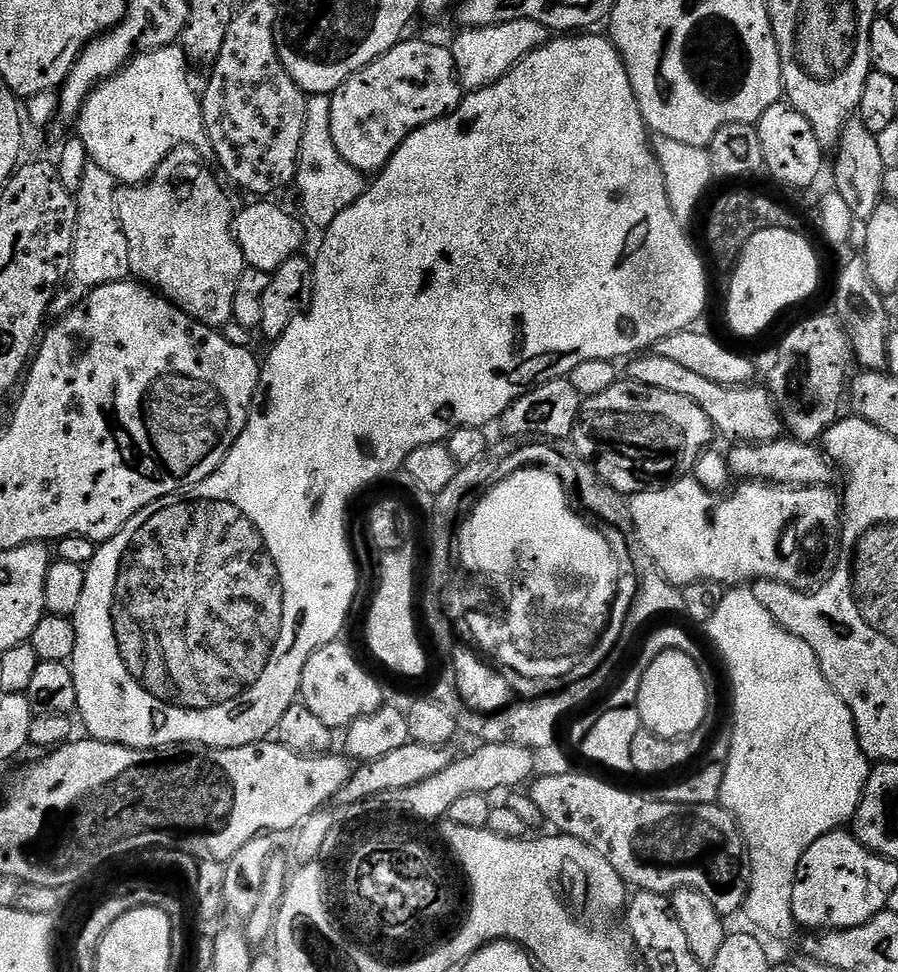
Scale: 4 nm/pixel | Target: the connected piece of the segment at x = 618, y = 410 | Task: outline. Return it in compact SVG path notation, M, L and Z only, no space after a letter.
M617 382L602 394L589 396L581 403L580 413L570 437L576 446L576 455L592 466L614 490L625 494L646 492L663 488L665 484L687 477L692 467L709 447L714 437L710 418L702 406L694 406L690 398L670 394L667 390L654 390L654 386L642 386L631 382Z

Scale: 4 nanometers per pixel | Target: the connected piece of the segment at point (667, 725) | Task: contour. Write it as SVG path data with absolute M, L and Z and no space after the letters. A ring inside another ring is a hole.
M663 652L650 662L650 666L644 669L642 686L638 690L638 702L636 709L640 712L640 723L647 731L662 738L678 738L689 736L701 731L705 726L704 719L708 716L708 688L709 681L704 678L704 669L696 665L696 660L681 652Z

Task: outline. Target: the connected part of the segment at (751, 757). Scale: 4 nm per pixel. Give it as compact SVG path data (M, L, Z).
M732 586L725 591L722 602L718 602L718 610L708 619L706 625L708 636L712 639L714 647L720 651L724 664L728 667L728 676L732 679L732 741L728 744L728 760L723 761L724 777L722 778L722 794L719 803L731 814L736 825L740 828L740 834L744 838L746 849L746 891L744 894L743 915L748 915L751 927L757 933L763 934L769 941L788 940L795 932L798 925L792 909L792 883L798 874L798 862L802 862L802 854L818 842L826 834L843 829L856 815L860 799L864 797L864 787L868 784L870 761L868 755L862 750L856 733L856 719L850 714L846 702L838 698L838 694L826 682L822 670L818 666L818 658L802 638L790 634L780 625L768 611L761 606L758 598L754 598L751 587Z

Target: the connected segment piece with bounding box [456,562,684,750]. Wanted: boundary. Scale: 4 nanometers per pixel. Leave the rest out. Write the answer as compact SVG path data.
M651 562L643 563L636 564L636 574L638 577L636 596L628 608L626 622L622 626L618 642L612 647L610 654L606 654L604 661L585 680L572 680L565 683L559 692L539 698L524 698L519 702L512 702L508 707L501 709L499 712L491 714L481 714L469 710L457 711L456 722L459 731L461 733L469 732L470 735L477 736L477 741L480 744L509 744L510 746L526 746L533 750L550 747L556 740L556 727L559 726L560 719L567 712L572 712L575 708L582 707L587 700L593 699L592 701L595 701L613 683L612 675L615 674L616 667L623 662L624 655L627 654L628 647L631 646L632 639L636 636L636 631L647 620L652 620L655 616L664 616L667 612L683 613L683 591L677 585L671 584L656 568L655 564Z

